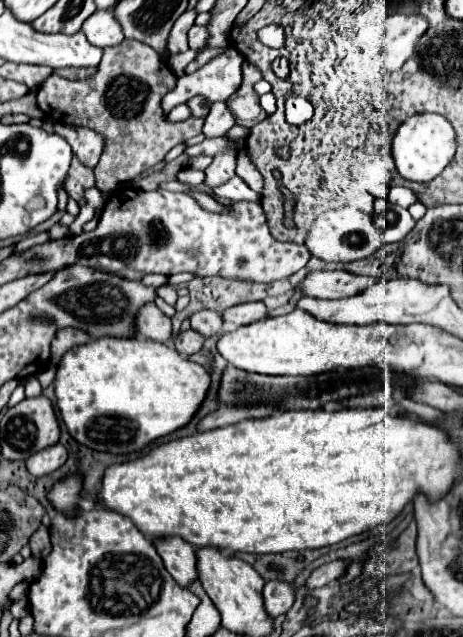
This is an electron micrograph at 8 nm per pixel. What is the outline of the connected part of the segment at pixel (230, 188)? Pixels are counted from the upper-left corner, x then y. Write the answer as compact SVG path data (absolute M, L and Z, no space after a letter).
M232 177L228 183L216 187L214 193L230 201L260 201L260 195L254 193L240 177Z

